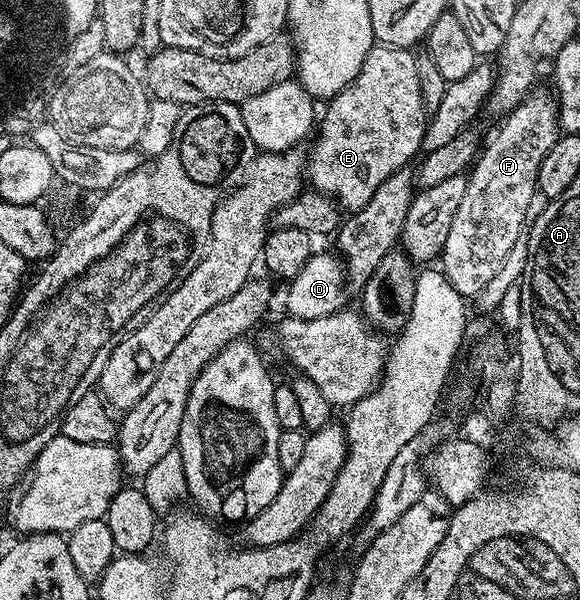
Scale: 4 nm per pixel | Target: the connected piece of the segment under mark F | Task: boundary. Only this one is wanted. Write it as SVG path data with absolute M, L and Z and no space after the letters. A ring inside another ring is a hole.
M533 90L527 99L523 99L514 110L503 116L501 123L504 124L497 129L496 136L485 147L483 144L467 176L466 197L462 197L458 213L454 213L454 222L450 224L450 237L446 237L444 251L438 260L448 283L465 297L475 297L480 290L488 286L494 275L502 269L514 241L525 234L526 209L529 208L530 197L538 191L538 169L542 169L542 160L562 134L556 99L549 92L547 95L540 90Z

